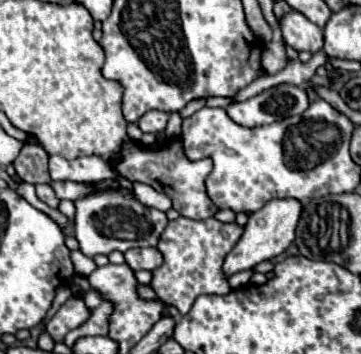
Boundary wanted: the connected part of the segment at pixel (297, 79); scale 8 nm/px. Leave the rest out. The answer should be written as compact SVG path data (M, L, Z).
M322 50L312 54L312 58L308 62L288 60L284 70L280 70L274 76L262 76L260 80L256 80L256 84L250 84L248 88L244 88L236 96L232 96L232 102L244 102L244 100L248 100L248 98L252 98L256 94L262 94L264 90L270 90L274 86L280 86L280 84L304 86L308 80L312 80L312 76L316 74L316 68L324 66L326 62L328 62L328 56Z

